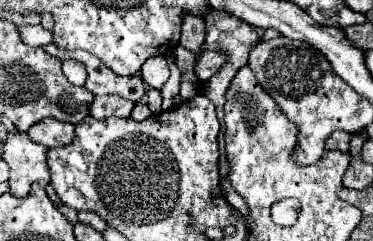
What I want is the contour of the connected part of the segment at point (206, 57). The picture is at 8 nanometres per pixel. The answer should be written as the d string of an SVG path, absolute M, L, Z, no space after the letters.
M203 52L195 64L195 76L201 82L207 82L217 68L221 68L221 64L225 62L225 56L221 56L219 52Z

